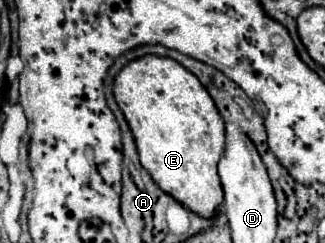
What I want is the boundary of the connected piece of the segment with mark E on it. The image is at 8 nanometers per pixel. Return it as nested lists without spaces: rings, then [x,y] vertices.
[[[144,55],[120,69],[114,81],[114,97],[134,133],[144,169],[152,175],[160,189],[186,205],[190,211],[210,219],[216,213],[216,207],[224,203],[224,193],[216,171],[220,153],[224,151],[224,121],[208,91],[202,89],[198,77],[170,57]]]

